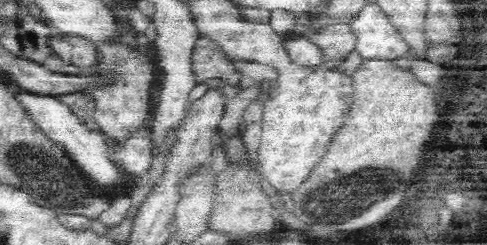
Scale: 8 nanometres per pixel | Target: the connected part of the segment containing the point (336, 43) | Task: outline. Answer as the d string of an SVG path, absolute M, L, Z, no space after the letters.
M348 24L327 26L308 38L319 48L323 63L337 62L355 50L356 40Z

